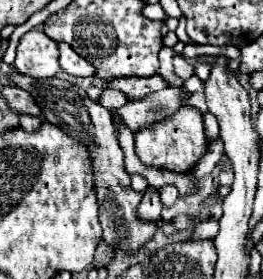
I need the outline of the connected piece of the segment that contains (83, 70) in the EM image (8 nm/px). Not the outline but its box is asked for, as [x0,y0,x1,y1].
[59,42,95,76]

